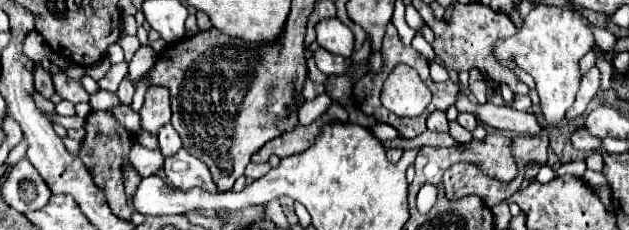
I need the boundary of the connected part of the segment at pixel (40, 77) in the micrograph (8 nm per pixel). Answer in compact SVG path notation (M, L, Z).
M41 66L35 68L35 88L39 94L43 94L45 98L51 98L55 94L55 88L53 88L53 82L51 82L51 74L47 70L43 70Z

